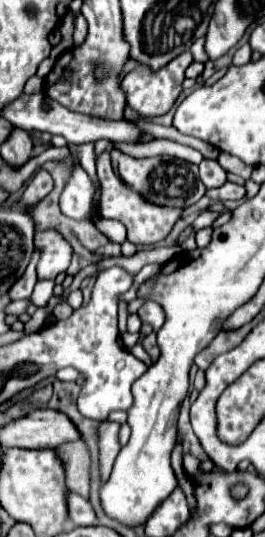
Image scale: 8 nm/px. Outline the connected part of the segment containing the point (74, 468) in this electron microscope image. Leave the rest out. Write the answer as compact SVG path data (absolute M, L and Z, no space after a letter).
M83 441L61 443L55 447L55 455L65 465L65 483L71 491L89 497L89 453Z

